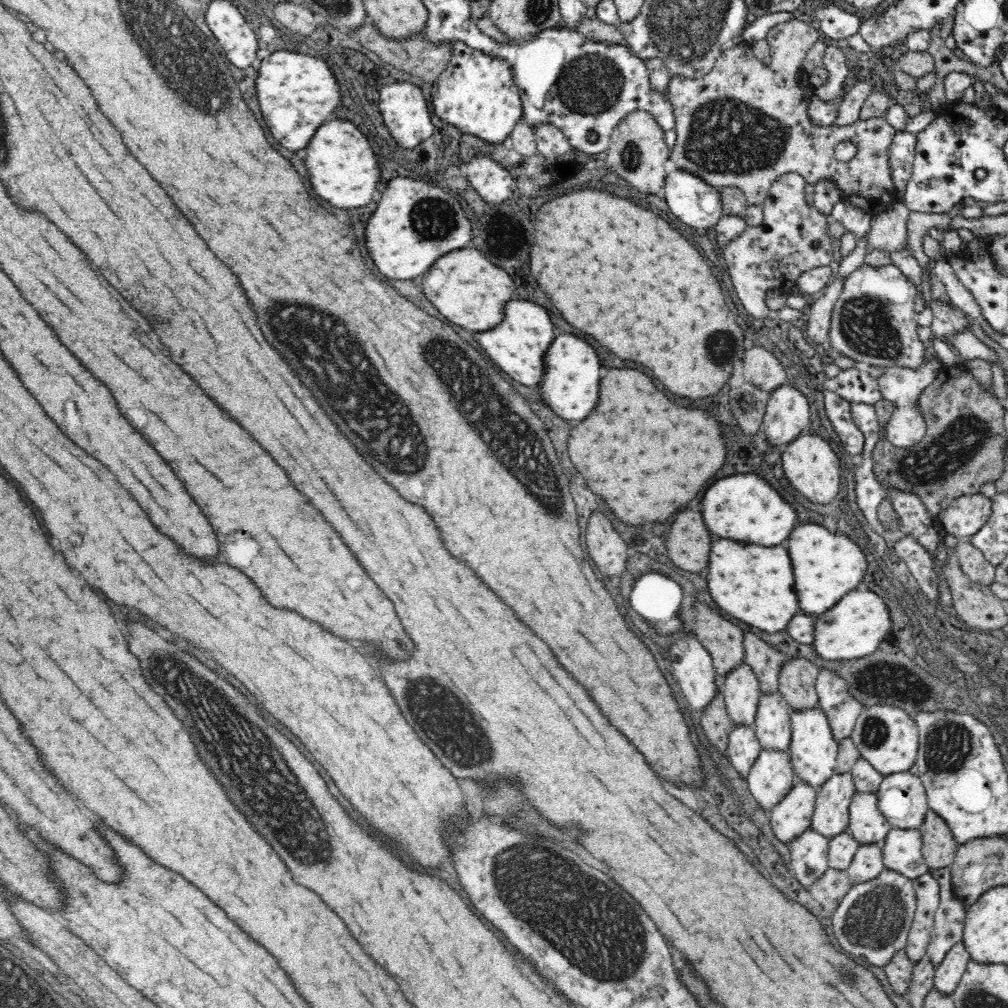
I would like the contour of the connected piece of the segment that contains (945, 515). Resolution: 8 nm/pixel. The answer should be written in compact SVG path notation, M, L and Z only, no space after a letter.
M980 492L962 495L953 500L948 508L937 516L942 521L945 533L950 533L955 537L971 537L990 520L992 501Z

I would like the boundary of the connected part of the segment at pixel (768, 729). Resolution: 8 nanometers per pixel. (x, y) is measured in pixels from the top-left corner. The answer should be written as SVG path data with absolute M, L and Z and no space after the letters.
M781 693L762 694L753 729L762 749L789 752L792 738L791 710Z

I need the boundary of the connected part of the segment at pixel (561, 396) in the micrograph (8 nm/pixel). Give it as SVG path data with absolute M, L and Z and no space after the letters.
M564 334L558 336L546 358L546 372L544 372L544 384L542 384L542 398L546 400L546 404L564 420L584 420L596 406L598 402L598 390L600 390L600 360L596 356L596 352L592 350L592 346L588 346L588 342Z

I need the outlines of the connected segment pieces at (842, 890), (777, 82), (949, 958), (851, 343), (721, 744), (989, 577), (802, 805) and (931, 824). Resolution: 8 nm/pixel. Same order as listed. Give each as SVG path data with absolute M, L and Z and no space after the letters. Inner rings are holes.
M829 868L822 878L818 879L818 882L814 883L810 888L808 888L810 894L817 900L820 905L824 908L826 914L832 914L836 912L836 907L841 903L844 895L851 889L849 882L849 874L847 871L834 870Z
M798 19L780 23L768 32L768 42L772 46L772 66L764 64L754 56L748 45L728 46L716 59L713 69L702 78L688 79L672 77L667 86L667 98L674 109L674 132L676 142L669 158L677 170L688 171L706 181L716 189L736 187L740 189L749 205L763 208L772 184L786 172L796 172L803 176L806 184L816 186L822 180L830 180L840 188L844 201L862 209L871 218L885 211L894 202L895 187L890 175L888 148L897 130L885 119L858 119L849 125L821 127L812 124L808 116L806 88L800 83L803 72L802 62L810 48L822 36L812 25ZM842 140L854 140L858 144L857 155L844 162L834 157L834 148Z
M964 943L954 945L944 960L935 968L934 989L943 995L951 995L966 973L971 958L964 948Z
M862 265L846 278L842 294L833 306L829 328L833 350L854 362L920 370L930 357L916 332L915 296L916 287L896 265L878 268Z
M722 692L718 693L712 702L703 710L700 718L700 724L714 748L727 756L729 734L735 725L726 711L724 697Z
M962 541L955 546L955 549L962 570L968 575L968 578L985 584L985 586L995 581L995 566L986 560L979 548L976 548L971 542Z
M797 780L783 801L770 811L768 822L780 842L788 845L811 828L816 797L816 788Z
M930 809L919 831L923 842L922 855L930 870L950 867L959 846L946 821Z

